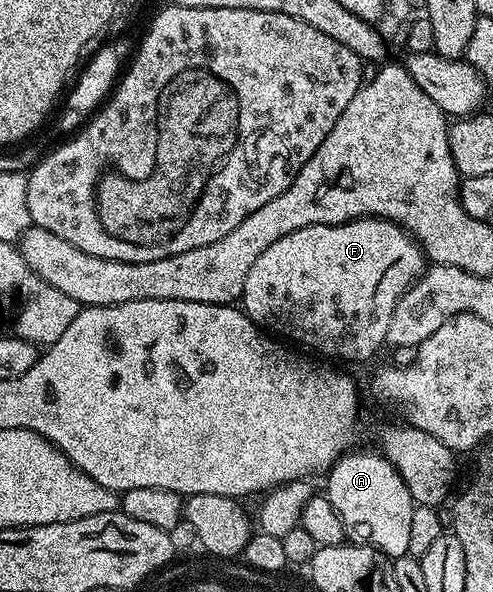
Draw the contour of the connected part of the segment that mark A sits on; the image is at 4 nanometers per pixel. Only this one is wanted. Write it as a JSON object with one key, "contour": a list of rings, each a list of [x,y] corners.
{"contour":[[[351,451],[338,458],[328,470],[330,478],[326,481],[324,495],[332,503],[336,515],[340,515],[340,523],[344,525],[347,538],[353,544],[367,545],[372,550],[379,549],[387,557],[404,557],[408,554],[408,522],[412,520],[412,511],[416,502],[408,491],[408,487],[400,479],[396,467],[382,456],[381,452],[357,453]]]}

